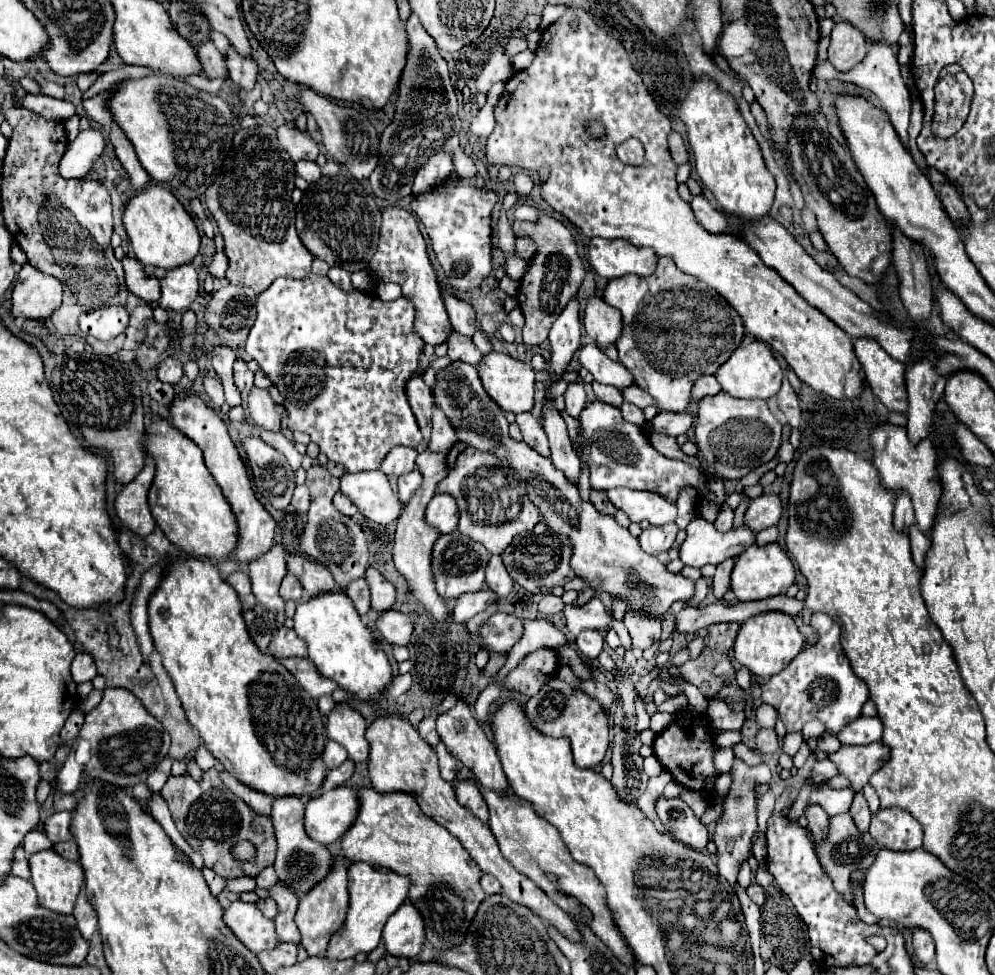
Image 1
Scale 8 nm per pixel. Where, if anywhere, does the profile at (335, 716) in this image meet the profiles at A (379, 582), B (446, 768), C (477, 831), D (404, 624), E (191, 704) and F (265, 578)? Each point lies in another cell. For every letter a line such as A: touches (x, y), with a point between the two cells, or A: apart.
A: apart
B: apart
C: touches (368, 743)
D: apart
E: touches (325, 727)
F: apart

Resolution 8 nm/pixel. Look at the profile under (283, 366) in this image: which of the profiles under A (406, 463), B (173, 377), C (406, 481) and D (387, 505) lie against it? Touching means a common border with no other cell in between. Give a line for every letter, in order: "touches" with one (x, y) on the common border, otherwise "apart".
A: touches (393, 448)
B: apart
C: apart
D: touches (363, 471)

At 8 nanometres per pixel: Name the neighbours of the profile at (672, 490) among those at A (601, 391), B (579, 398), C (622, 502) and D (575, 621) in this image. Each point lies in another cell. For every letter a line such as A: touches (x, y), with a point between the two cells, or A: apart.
A: touches (608, 403)
B: touches (582, 411)
C: touches (642, 490)
D: apart

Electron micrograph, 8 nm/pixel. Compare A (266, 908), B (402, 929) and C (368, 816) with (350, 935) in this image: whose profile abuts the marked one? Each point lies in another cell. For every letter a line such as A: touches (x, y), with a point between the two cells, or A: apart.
A: apart
B: touches (389, 917)
C: touches (389, 869)

